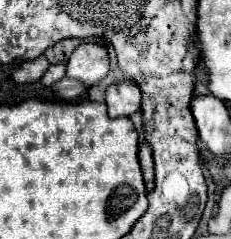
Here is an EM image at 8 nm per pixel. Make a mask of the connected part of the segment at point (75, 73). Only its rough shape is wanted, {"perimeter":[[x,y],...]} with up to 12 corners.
{"perimeter":[[81,43],[67,77],[87,87],[109,73],[107,49]]}

